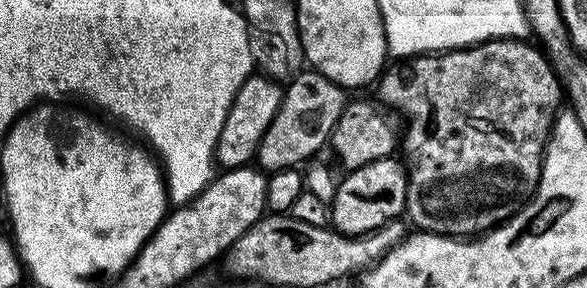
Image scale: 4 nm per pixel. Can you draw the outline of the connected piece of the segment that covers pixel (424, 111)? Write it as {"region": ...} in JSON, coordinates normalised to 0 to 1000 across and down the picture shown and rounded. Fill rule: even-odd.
{"region":[[[862,132],[857,139],[828,139],[825,153],[809,153],[796,167],[768,167],[763,181],[719,188],[705,194],[683,236],[683,250],[658,247],[641,295],[642,319],[670,375],[678,375],[690,399],[697,448],[687,465],[693,608],[697,642],[690,674],[688,747],[705,764],[709,788],[719,806],[739,806],[750,819],[777,819],[804,826],[818,809],[833,802],[857,764],[867,760],[877,733],[877,712],[889,688],[899,684],[915,649],[915,622],[922,611],[922,559],[928,538],[928,490],[935,483],[935,448],[942,438],[942,410],[959,361],[959,309],[940,219],[928,208],[888,132]]]}

